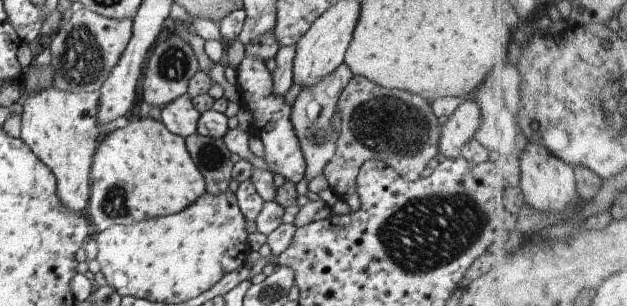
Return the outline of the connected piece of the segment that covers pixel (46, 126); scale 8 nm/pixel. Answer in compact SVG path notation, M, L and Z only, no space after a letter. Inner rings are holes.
M54 84L50 86L50 88L40 88L40 90L36 90L34 95L27 95L26 99L22 101L23 109L22 112L22 123L21 123L21 138L24 142L30 147L30 150L34 152L34 154L53 172L53 175L56 179L57 186L57 194L58 198L60 198L60 202L70 210L70 212L80 212L84 210L86 206L88 206L88 202L90 200L90 192L91 192L91 180L90 180L90 168L92 166L94 152L96 152L100 138L100 120L96 118L98 116L98 109L100 108L100 92L92 91L92 92L72 92L72 91L60 91Z

